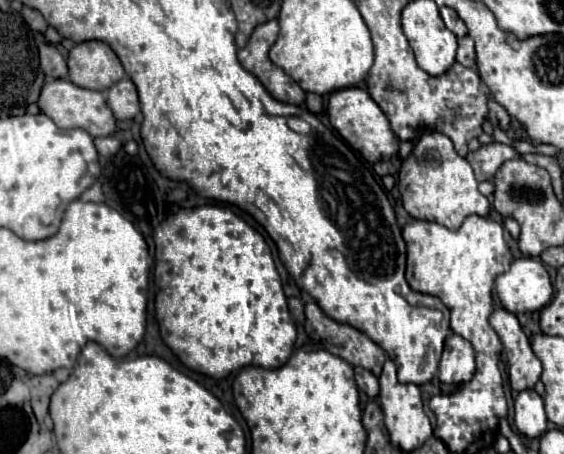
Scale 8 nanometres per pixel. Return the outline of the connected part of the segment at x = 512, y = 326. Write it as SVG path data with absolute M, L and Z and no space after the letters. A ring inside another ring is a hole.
M494 307L490 315L490 325L498 333L506 357L508 357L508 377L510 385L516 391L532 389L542 373L542 363L534 355L528 337L524 335L518 319L514 313L506 311L504 307Z

